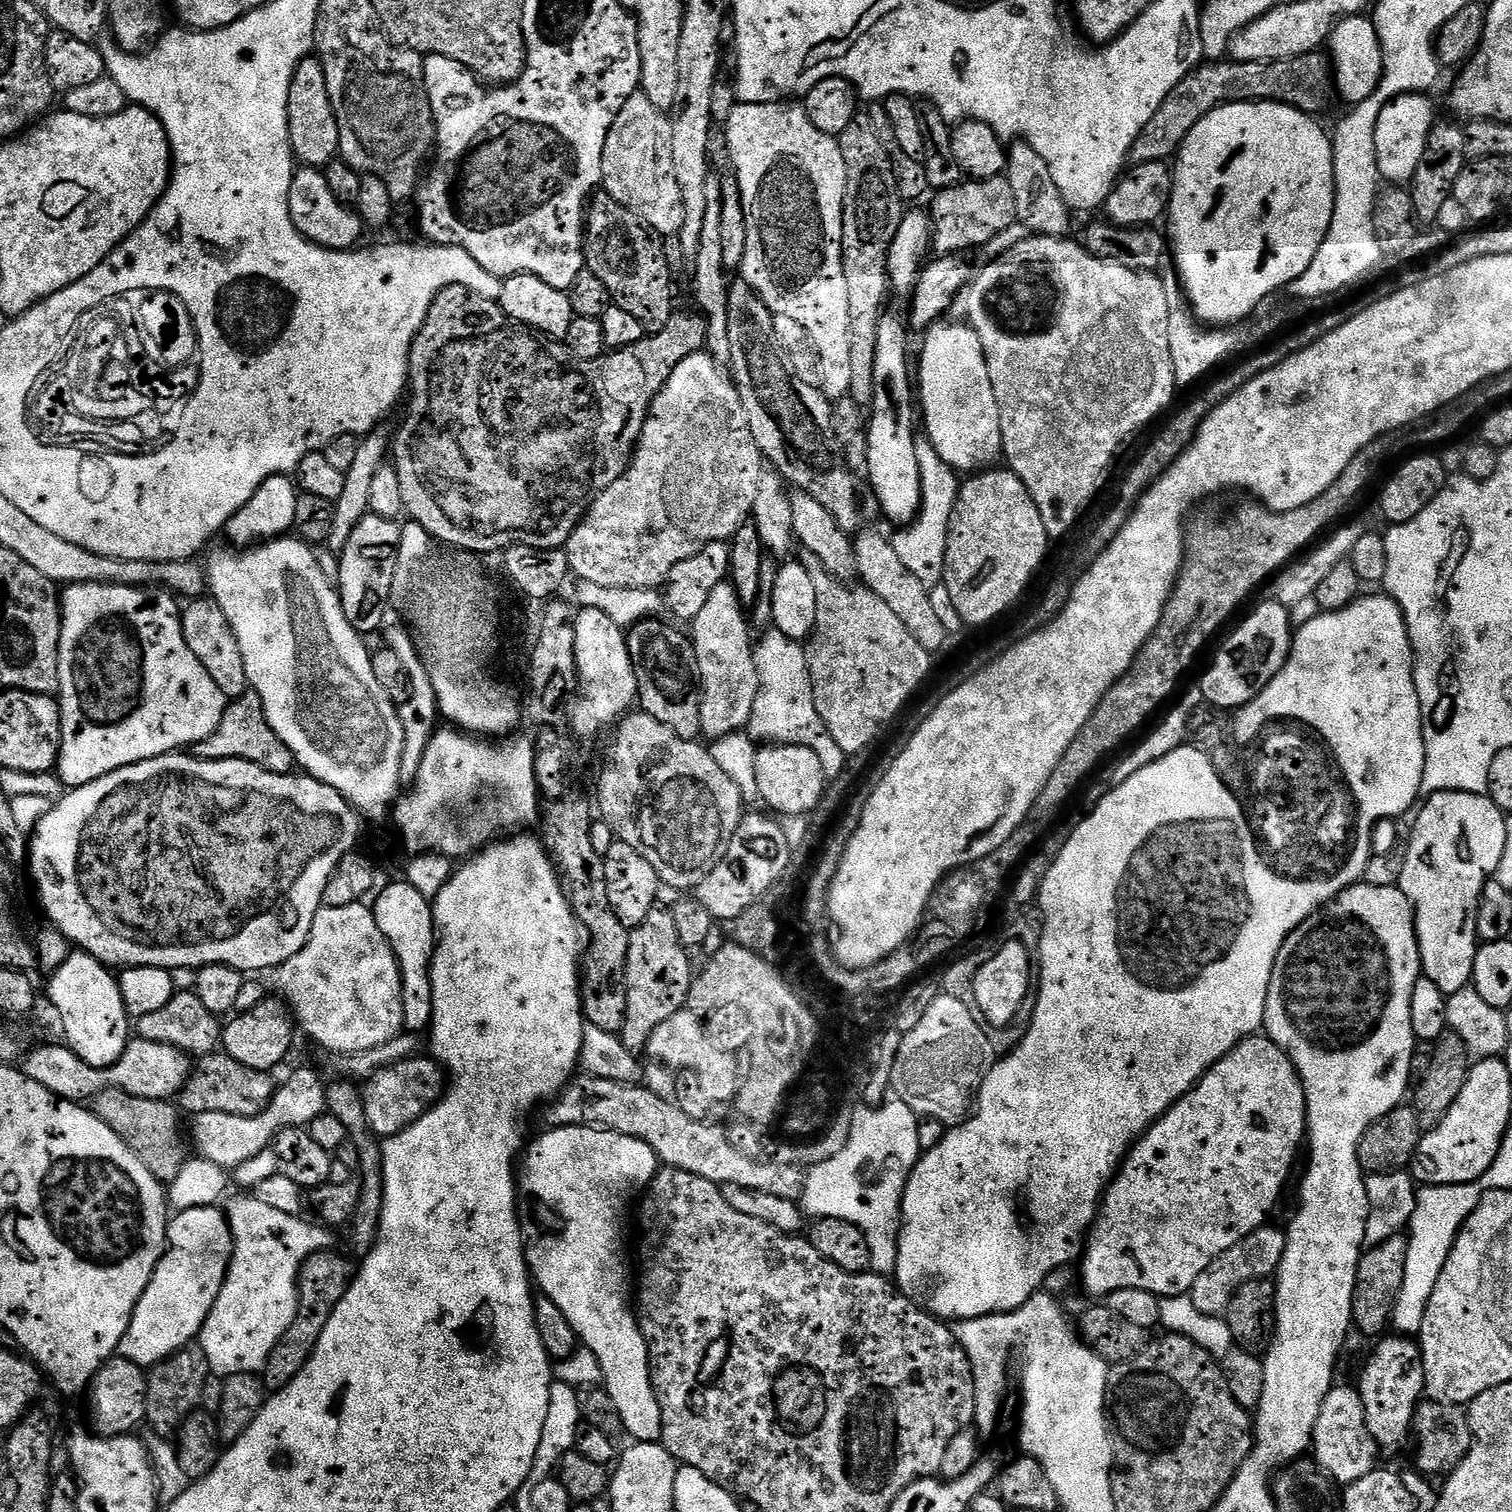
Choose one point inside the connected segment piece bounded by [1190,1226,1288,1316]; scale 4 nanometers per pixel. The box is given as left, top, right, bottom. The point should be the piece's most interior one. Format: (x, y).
(1258, 1257)

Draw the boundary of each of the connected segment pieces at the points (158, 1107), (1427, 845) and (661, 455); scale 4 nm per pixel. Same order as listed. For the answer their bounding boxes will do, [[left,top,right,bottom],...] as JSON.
[[90,1088,190,1182],[1399,790,1510,997],[563,351,765,589]]

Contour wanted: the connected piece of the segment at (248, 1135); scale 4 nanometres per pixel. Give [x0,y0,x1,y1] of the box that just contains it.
[193,1068,327,1170]

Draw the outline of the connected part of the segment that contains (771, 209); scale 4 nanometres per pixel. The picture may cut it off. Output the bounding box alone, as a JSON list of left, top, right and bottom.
[723,102,850,402]

